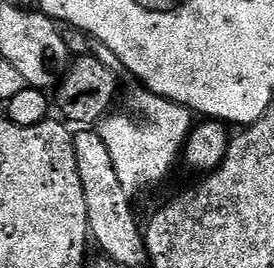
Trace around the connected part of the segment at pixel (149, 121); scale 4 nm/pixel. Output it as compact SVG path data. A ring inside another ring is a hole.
M137 91L126 100L131 116L126 112L115 111L103 116L96 125L96 131L111 154L112 165L120 182L129 190L150 188L153 184L160 183L169 174L174 159L177 156L179 159L186 137L192 130L190 109L157 96L154 92Z

